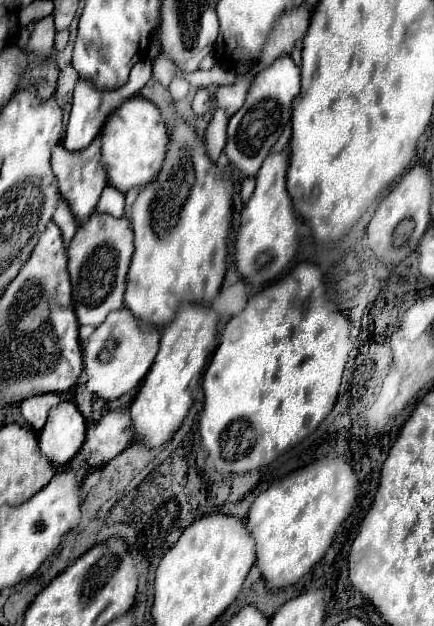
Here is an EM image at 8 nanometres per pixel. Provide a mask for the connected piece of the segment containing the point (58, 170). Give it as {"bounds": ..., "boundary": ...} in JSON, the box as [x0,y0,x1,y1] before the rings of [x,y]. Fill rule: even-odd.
{"bounds":[51,136,107,224],"boundary":[[[99,136],[91,142],[91,146],[87,146],[87,154],[71,154],[63,146],[57,146],[57,150],[53,150],[51,166],[53,166],[53,174],[59,180],[61,196],[71,208],[71,214],[75,216],[75,220],[79,224],[85,222],[93,214],[93,210],[99,202],[99,196],[101,196],[103,188],[107,186],[105,172],[101,170],[101,164],[99,164]]]}

